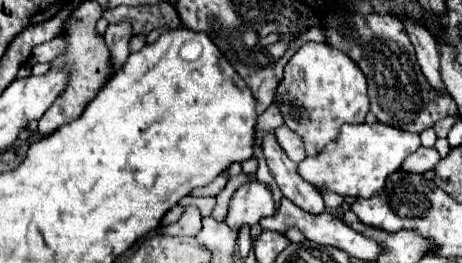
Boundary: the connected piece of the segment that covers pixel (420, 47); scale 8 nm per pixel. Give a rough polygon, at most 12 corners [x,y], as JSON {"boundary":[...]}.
{"boundary":[[406,22],[416,58],[436,92],[446,94],[440,76],[440,48],[420,24]]}

